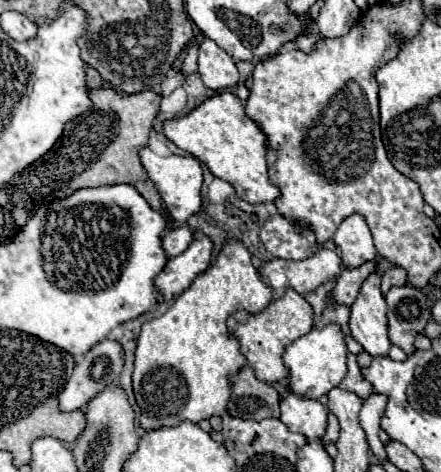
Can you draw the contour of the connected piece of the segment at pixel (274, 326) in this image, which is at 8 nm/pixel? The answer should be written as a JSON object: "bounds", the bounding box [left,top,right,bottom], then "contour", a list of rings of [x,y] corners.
{"bounds":[228,288,314,384],"contour":[[[288,288],[282,298],[272,300],[270,306],[260,314],[236,312],[234,316],[228,318],[228,328],[240,340],[240,350],[246,356],[248,364],[256,370],[256,378],[270,384],[288,376],[288,366],[284,364],[282,354],[288,348],[288,344],[308,334],[312,326],[314,326],[312,306],[304,300],[304,296],[300,296],[292,288]]]}

